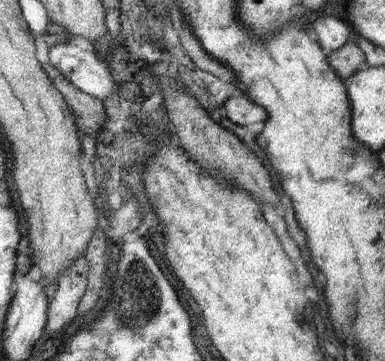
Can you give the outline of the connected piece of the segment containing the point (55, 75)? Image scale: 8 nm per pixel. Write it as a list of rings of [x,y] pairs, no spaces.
[[[42,64],[42,68],[57,90],[65,97],[66,103],[75,116],[78,131],[82,134],[90,133],[95,138],[97,132],[105,126],[104,120],[107,118],[103,101],[79,90],[52,65]]]

